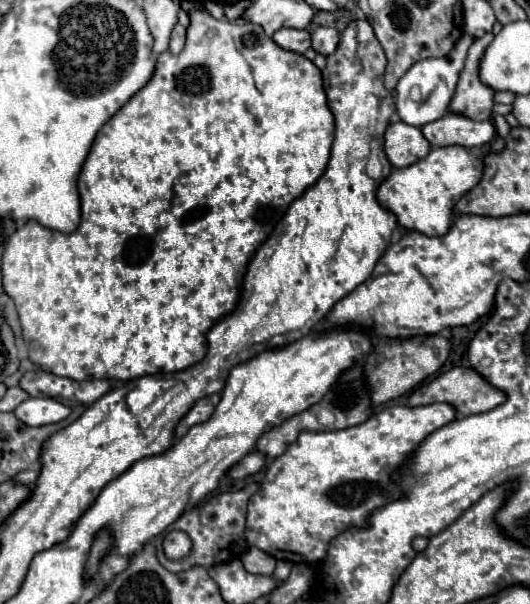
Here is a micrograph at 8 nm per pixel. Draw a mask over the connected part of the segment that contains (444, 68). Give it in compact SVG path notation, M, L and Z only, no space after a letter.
M463 34L447 56L419 60L403 74L403 78L399 80L399 84L395 88L395 92L397 92L395 106L397 106L397 114L401 116L401 120L405 124L411 124L411 126L419 128L419 126L425 126L425 124L429 124L429 122L447 114L449 102L455 94L455 86L457 86L459 74L463 70L465 58L467 58L467 50L473 44L473 40L475 40L473 36Z

